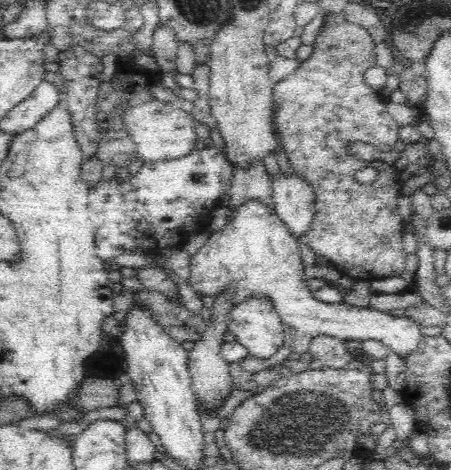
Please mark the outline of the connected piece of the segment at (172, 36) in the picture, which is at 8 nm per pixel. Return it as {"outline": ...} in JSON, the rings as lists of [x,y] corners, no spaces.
{"outline":[[[160,24],[154,28],[151,51],[154,52],[155,59],[161,67],[160,76],[165,84],[174,90],[179,89],[174,79],[174,72],[177,71],[175,61],[178,57],[178,47],[179,41],[174,28],[166,24]]]}

